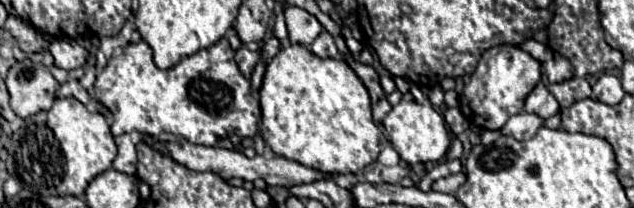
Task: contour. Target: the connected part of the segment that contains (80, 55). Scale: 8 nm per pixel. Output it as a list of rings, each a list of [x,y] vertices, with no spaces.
[[[61,38],[61,40],[53,40],[47,48],[55,60],[55,66],[65,68],[65,70],[73,70],[85,64],[87,60],[87,50],[83,46],[79,46],[75,40],[71,38]]]

